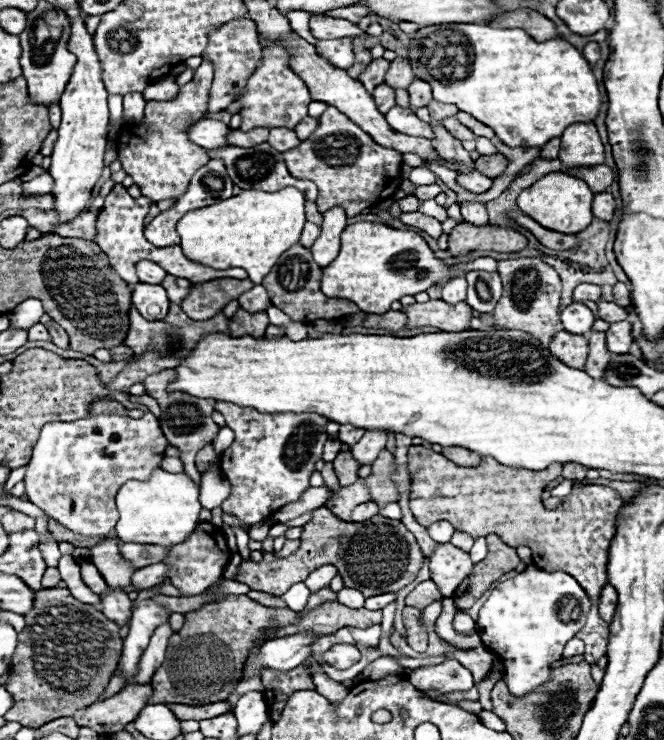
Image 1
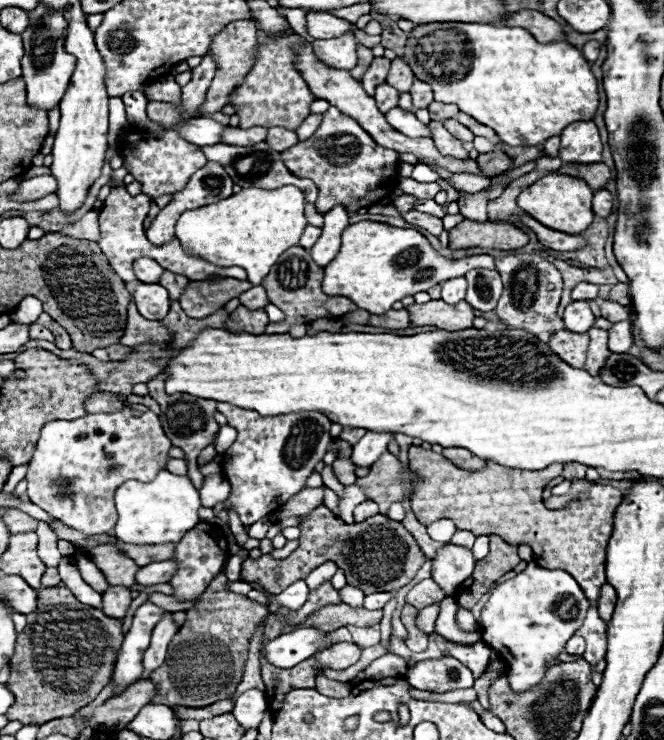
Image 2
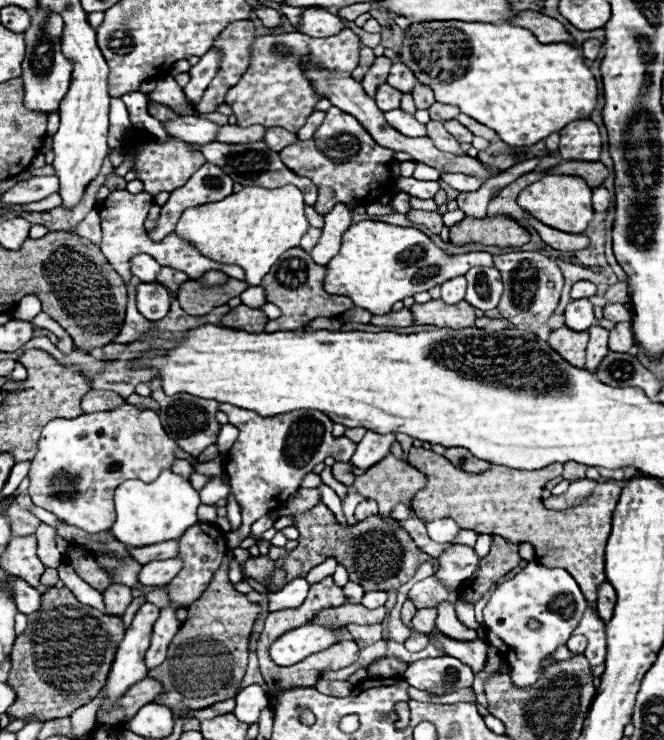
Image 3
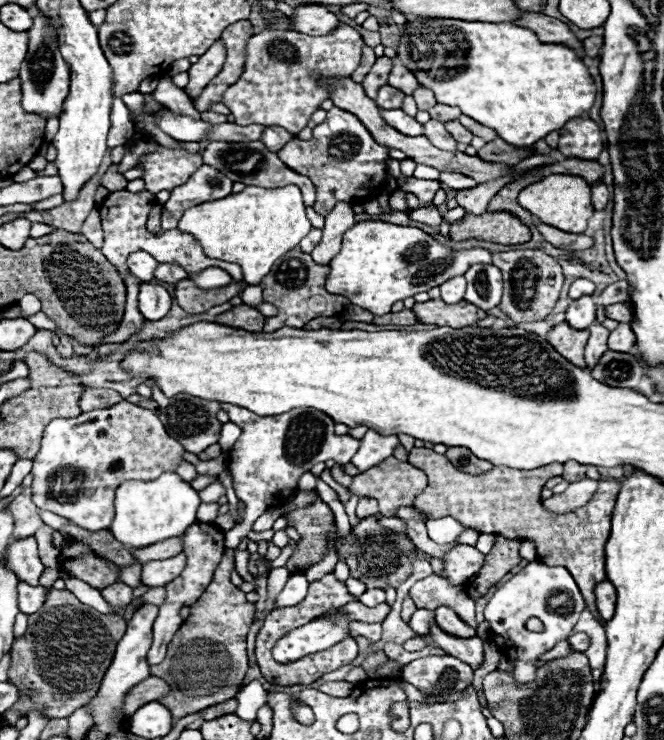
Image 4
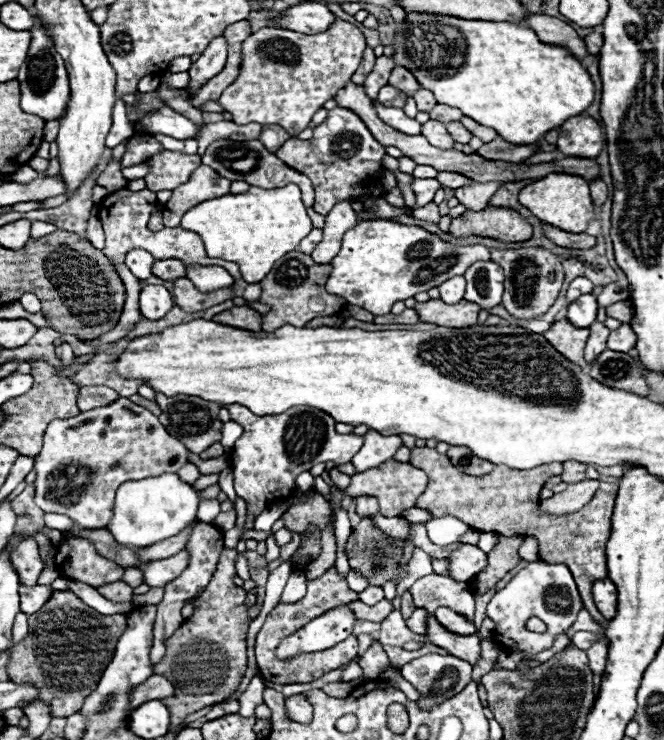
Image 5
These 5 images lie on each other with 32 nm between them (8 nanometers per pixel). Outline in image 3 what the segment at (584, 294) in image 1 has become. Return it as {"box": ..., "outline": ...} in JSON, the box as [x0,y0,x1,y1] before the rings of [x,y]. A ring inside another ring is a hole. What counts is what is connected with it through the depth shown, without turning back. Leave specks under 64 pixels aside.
{"box":[570,280,596,300],"outline":[[[578,280],[570,290],[572,300],[580,300],[584,296],[594,296],[594,294],[596,294],[596,284],[592,284],[588,280]]]}

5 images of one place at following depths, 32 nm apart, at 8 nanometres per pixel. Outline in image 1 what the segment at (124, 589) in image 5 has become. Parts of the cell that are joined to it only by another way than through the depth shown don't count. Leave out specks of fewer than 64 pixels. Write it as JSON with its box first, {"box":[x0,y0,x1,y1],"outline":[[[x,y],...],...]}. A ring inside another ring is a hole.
{"box":[102,588,132,626],"outline":[[[110,588],[102,596],[102,612],[106,614],[108,620],[114,620],[120,626],[126,624],[130,616],[130,608],[132,608],[132,600],[128,598],[128,592],[124,592],[124,588]]]}

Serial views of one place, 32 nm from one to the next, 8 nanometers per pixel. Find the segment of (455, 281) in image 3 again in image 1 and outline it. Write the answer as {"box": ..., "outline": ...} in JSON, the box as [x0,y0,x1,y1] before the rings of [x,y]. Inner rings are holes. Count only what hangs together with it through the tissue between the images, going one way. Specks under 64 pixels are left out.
{"box":[442,278,466,304],"outline":[[[452,278],[442,286],[442,300],[448,304],[458,304],[466,300],[466,280],[464,278]]]}

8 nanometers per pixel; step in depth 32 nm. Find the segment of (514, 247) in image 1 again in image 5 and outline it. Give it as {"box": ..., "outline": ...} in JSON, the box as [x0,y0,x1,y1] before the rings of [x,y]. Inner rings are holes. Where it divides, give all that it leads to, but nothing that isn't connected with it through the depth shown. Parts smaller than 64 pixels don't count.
{"box":[450,206,532,242],"outline":[[[486,206],[480,212],[466,210],[462,216],[454,218],[450,232],[456,238],[484,236],[502,242],[522,242],[532,238],[532,224],[512,208]]]}

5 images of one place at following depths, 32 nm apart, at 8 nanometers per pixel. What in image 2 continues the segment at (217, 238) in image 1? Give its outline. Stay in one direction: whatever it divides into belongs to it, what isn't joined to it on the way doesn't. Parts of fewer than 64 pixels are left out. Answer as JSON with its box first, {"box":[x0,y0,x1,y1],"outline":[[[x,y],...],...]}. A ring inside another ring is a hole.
{"box":[176,186,306,286],"outline":[[[282,186],[278,190],[242,188],[238,194],[216,204],[186,210],[176,224],[176,236],[184,248],[212,264],[244,268],[248,282],[258,286],[280,254],[300,242],[306,226],[304,194],[296,186]]]}

